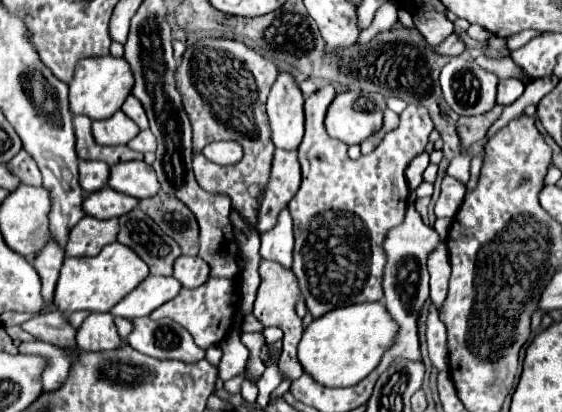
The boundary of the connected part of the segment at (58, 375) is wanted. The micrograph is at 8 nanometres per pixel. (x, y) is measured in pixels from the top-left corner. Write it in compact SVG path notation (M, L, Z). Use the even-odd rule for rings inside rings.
M41 340L39 342L23 342L19 346L19 352L39 354L39 356L47 356L47 360L51 360L51 364L47 364L47 368L43 370L43 386L47 390L57 388L67 378L69 364L71 364L71 354L69 352L63 354L61 348L55 348L53 344L47 344L47 342L41 342Z

